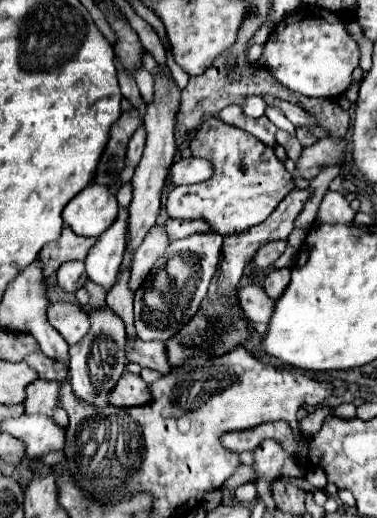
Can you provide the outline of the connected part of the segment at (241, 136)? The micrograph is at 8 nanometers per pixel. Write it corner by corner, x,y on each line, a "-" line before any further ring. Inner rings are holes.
215,117
205,119
191,135
189,149
193,157
207,159
213,165
213,177
195,185
173,187
165,203
167,215
173,219
201,219
223,237
265,221
295,187
289,185
289,171
273,149
245,129
223,123

